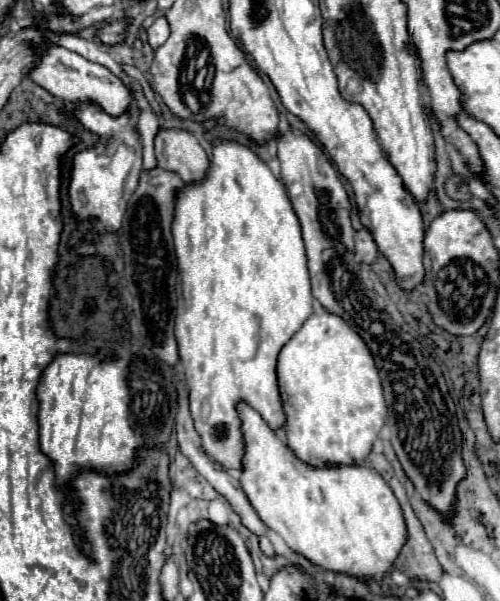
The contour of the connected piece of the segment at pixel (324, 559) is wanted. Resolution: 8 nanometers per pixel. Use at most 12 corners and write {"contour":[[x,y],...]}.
{"contour":[[255,409],[241,487],[329,573],[379,583],[407,525],[367,465],[307,467]]}

